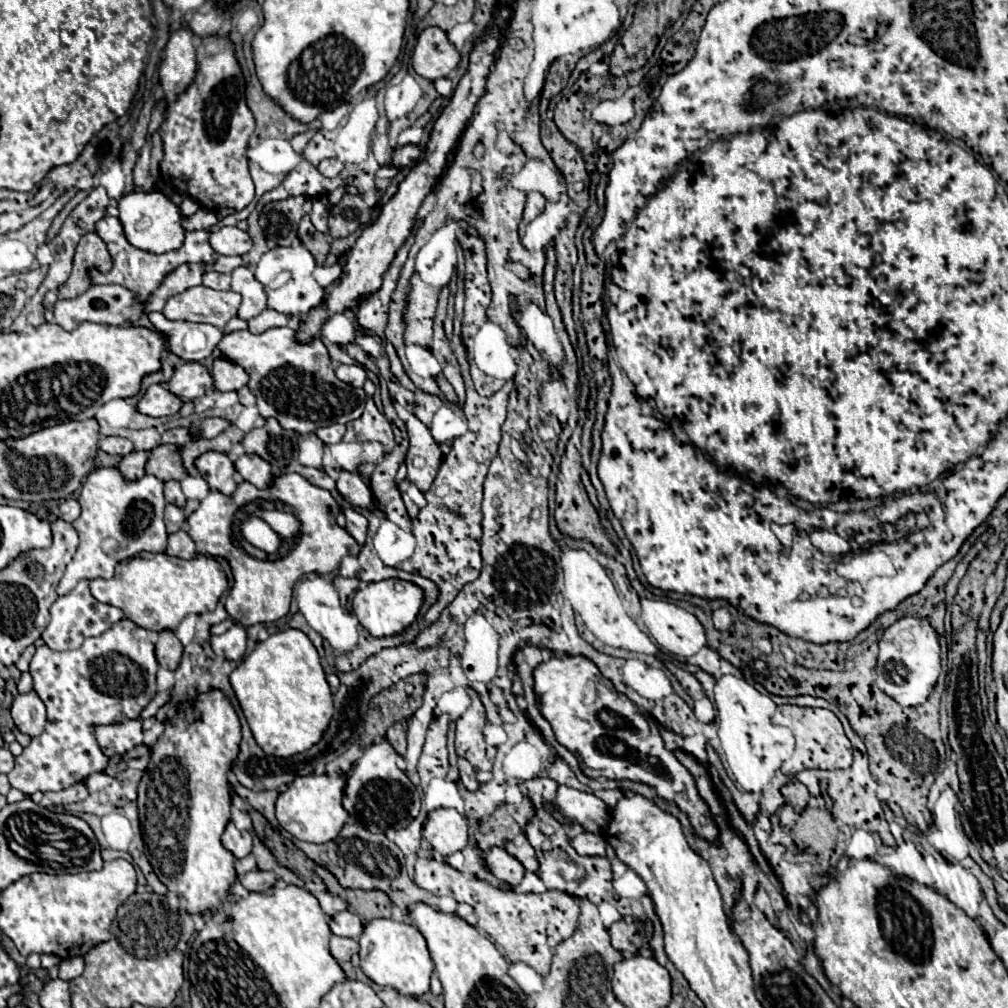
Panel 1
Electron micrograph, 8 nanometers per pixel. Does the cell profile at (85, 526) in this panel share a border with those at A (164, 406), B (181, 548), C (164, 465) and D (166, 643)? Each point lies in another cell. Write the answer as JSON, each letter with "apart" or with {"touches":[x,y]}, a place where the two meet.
{"A":"apart","B":{"touches":[166,543]},"C":{"touches":[155,477]},"D":"apart"}

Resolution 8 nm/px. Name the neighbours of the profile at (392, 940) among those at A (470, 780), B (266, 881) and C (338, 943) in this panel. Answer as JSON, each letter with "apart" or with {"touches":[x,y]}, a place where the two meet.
{"A":"apart","B":"apart","C":{"touches":[358,945]}}

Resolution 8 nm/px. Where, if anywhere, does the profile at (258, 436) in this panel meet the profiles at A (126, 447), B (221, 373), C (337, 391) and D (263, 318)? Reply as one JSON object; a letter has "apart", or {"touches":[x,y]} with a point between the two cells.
{"A":"apart","B":"apart","C":{"touches":[283,426]},"D":"apart"}

